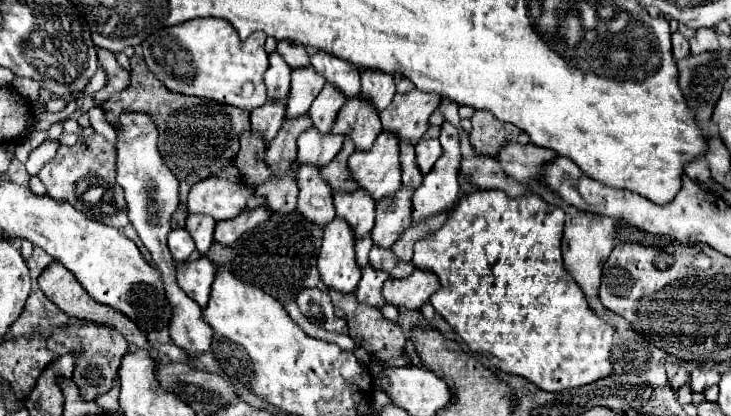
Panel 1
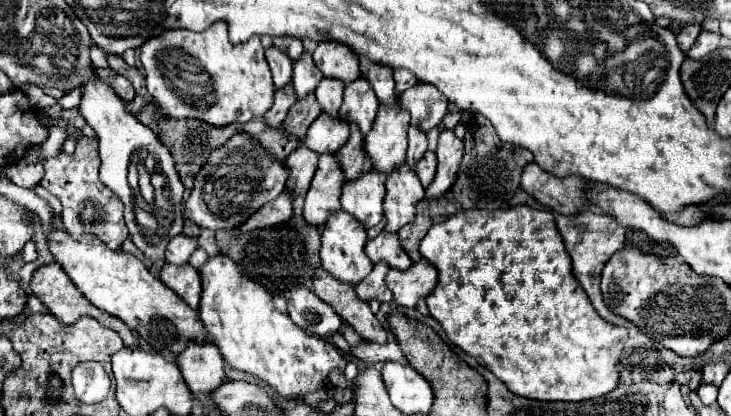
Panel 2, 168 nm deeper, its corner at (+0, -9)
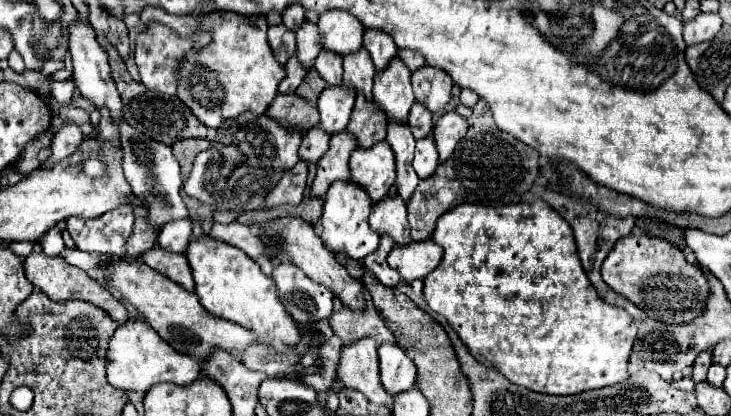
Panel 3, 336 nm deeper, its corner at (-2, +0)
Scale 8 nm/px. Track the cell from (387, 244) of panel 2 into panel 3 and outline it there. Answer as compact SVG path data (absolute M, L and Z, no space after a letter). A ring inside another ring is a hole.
M400 196L384 198L374 204L370 214L370 226L380 236L390 236L398 246L406 246L412 242L410 226L406 220L406 202Z

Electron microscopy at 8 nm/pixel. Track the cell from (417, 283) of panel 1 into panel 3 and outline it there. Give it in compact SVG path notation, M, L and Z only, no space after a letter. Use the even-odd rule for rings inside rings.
M432 240L408 246L394 246L388 264L400 272L402 280L412 284L418 278L426 278L442 260L442 248Z

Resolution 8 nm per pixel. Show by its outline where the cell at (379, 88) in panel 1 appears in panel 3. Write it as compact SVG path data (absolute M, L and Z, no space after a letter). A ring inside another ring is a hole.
M366 30L364 32L364 48L370 52L372 62L378 72L382 72L398 52L392 36L388 36L380 30Z

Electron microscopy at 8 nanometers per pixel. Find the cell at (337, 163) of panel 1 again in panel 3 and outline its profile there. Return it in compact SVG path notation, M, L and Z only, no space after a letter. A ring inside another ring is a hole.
M358 94L350 124L346 128L350 134L354 134L358 148L372 148L374 144L384 140L386 124L386 116L376 108L376 104Z

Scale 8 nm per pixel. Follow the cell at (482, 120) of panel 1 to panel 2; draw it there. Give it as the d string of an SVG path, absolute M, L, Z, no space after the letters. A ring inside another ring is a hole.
M474 115L468 123L466 123L466 135L464 135L464 157L460 163L460 171L458 177L454 181L454 185L436 199L428 199L424 197L418 205L416 205L416 217L410 225L404 225L398 231L400 243L404 247L404 251L410 255L412 261L420 261L422 255L418 251L420 241L424 239L424 235L428 233L428 229L434 223L440 223L444 219L448 219L450 215L464 211L464 209L486 209L486 211L494 211L494 209L506 209L510 207L510 199L520 191L520 175L522 169L534 161L534 155L518 145L510 145L510 143L502 143L498 139L498 135L494 133L494 127L490 125L490 121L482 115Z

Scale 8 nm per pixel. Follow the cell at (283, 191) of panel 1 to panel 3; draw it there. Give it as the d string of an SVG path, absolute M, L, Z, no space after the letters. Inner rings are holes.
M320 126L310 128L310 130L302 136L300 160L308 162L308 164L318 162L318 160L324 156L324 152L328 150L328 140L330 140L330 136L328 136Z

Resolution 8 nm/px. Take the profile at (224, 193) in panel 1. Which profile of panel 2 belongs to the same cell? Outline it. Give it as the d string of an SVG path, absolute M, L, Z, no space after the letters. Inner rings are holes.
M242 131L228 139L222 149L214 149L208 155L208 161L194 179L194 189L186 201L184 213L190 221L210 231L236 229L264 203L276 199L284 191L286 181L288 171L284 161L276 161L254 137Z

